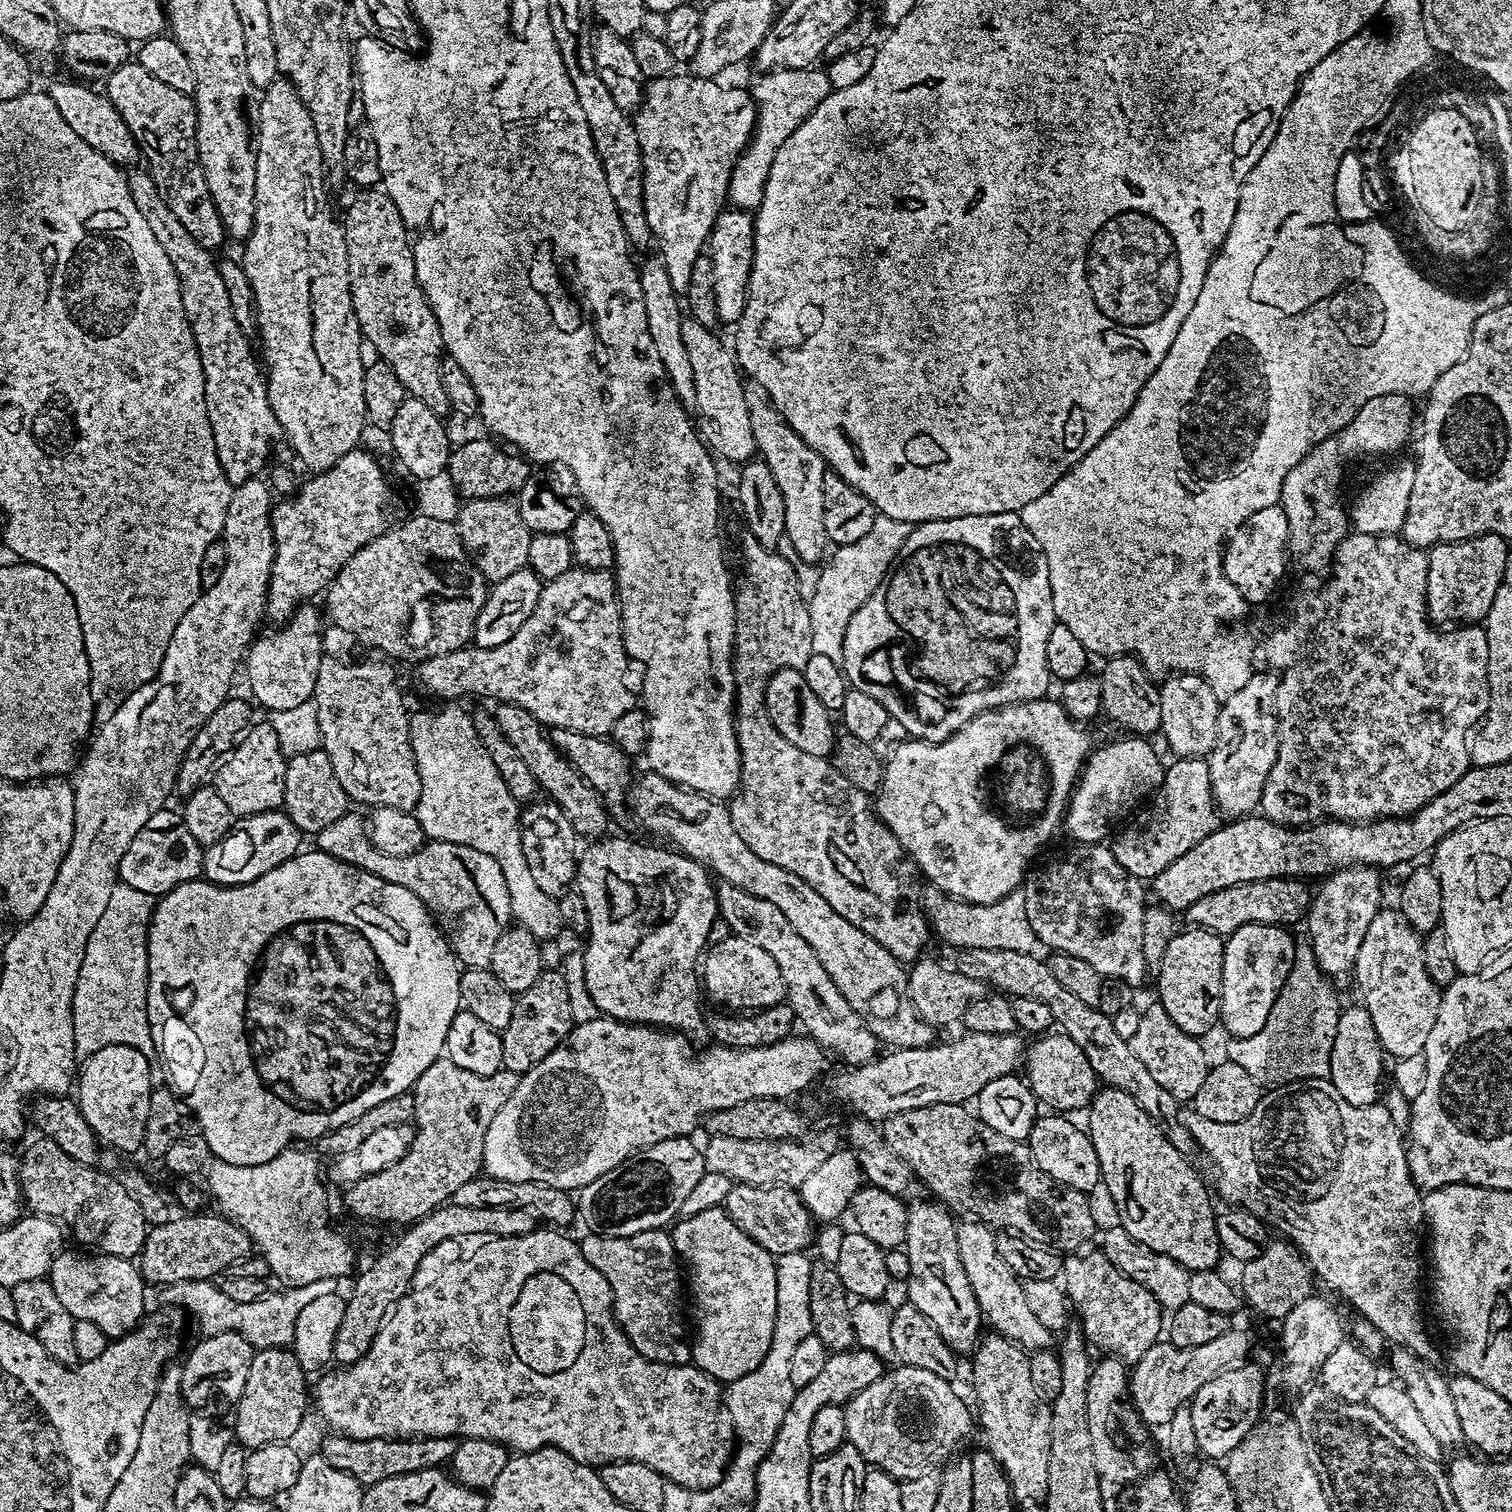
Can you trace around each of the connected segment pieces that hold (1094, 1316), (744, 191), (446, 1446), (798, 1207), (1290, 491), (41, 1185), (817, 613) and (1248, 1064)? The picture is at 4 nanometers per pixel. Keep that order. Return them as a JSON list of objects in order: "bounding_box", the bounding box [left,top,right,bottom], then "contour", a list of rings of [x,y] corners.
[{"bounding_box":[1062,1250,1161,1366],"contour":[[[1100,1250],[1087,1252],[1069,1255],[1062,1264],[1062,1287],[1071,1311],[1080,1315],[1078,1323],[1092,1348],[1101,1348],[1101,1353],[1135,1366],[1161,1339],[1161,1306],[1146,1287],[1122,1274]]]},{"bounding_box":[728,66,834,210],"contour":[[[813,66],[811,68],[777,68],[768,70],[763,73],[764,77],[756,85],[751,85],[752,98],[758,105],[758,119],[756,131],[752,133],[752,143],[745,148],[743,156],[737,160],[736,167],[732,169],[728,200],[735,207],[745,210],[755,210],[760,207],[764,197],[764,187],[770,174],[770,166],[774,162],[778,150],[782,150],[786,140],[802,126],[804,120],[834,91],[832,83],[828,81],[827,71],[820,69],[819,72],[818,69],[819,67]]]},{"bounding_box":[318,1434,457,1486],"contour":[[[328,1434],[318,1452],[326,1458],[326,1462],[330,1462],[330,1466],[334,1466],[334,1470],[342,1470],[342,1474],[350,1474],[350,1478],[358,1483],[371,1486],[386,1482],[388,1478],[398,1478],[427,1468],[447,1465],[455,1455],[457,1447],[455,1439],[442,1434],[434,1434],[429,1438],[398,1440],[354,1440],[347,1434]]]},{"bounding_box":[724,1183,815,1258],"contour":[[[737,1183],[728,1192],[724,1209],[752,1241],[758,1242],[774,1258],[782,1254],[804,1252],[815,1239],[815,1221],[799,1193],[793,1189]]]},{"bounding_box":[1281,421,1360,572],"contour":[[[1350,421],[1337,435],[1329,436],[1308,452],[1306,458],[1290,470],[1283,483],[1281,507],[1286,510],[1290,527],[1289,555],[1293,563],[1308,572],[1316,572],[1331,565],[1337,546],[1350,532],[1350,516],[1342,508],[1340,490],[1344,469],[1354,460],[1360,434],[1358,422]]]},{"bounding_box":[20,1138,150,1260],"contour":[[[40,1138],[37,1144],[28,1148],[28,1153],[20,1160],[20,1189],[24,1195],[27,1211],[33,1216],[47,1216],[49,1220],[55,1220],[61,1225],[69,1226],[76,1231],[80,1240],[89,1244],[89,1249],[105,1256],[117,1256],[132,1260],[139,1257],[147,1240],[150,1225],[148,1219],[142,1214],[142,1206],[130,1198],[126,1186],[115,1176],[106,1176],[98,1172],[97,1167],[88,1167],[82,1162],[75,1161],[61,1146],[52,1140]]]},{"bounding_box":[807,515,910,662],"contour":[[[877,515],[866,538],[858,538],[858,542],[853,544],[839,545],[831,553],[830,559],[819,569],[820,581],[816,589],[807,597],[813,653],[826,654],[837,662],[843,661],[846,632],[854,614],[885,583],[890,569],[905,551],[909,531],[910,525],[906,522]]]},{"bounding_box":[1227,943,1342,1086],"contour":[[[1297,943],[1294,966],[1286,978],[1284,989],[1280,991],[1274,1002],[1274,1010],[1270,1010],[1270,1018],[1266,1018],[1266,1026],[1262,1026],[1262,1030],[1258,1030],[1258,1034],[1250,1038],[1229,1039],[1227,1059],[1242,1066],[1246,1074],[1250,1074],[1264,1086],[1283,1086],[1327,1077],[1330,1070],[1330,1050],[1334,1046],[1334,1034],[1342,1011],[1342,1004],[1336,1001],[1335,990],[1328,984],[1331,984],[1329,977],[1325,976],[1318,966],[1311,944]]]}]

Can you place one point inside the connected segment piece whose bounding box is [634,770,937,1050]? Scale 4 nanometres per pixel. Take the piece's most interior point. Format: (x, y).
(876, 984)

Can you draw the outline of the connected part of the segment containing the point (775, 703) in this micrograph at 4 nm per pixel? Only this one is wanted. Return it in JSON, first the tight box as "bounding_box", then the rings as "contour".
{"bounding_box":[764,668,838,758],"contour":[[[783,668],[768,677],[764,691],[764,705],[770,714],[770,722],[793,746],[798,746],[806,754],[825,758],[831,757],[836,746],[838,728],[832,725],[833,713],[818,700],[818,697],[806,682],[803,671],[799,668]]]}

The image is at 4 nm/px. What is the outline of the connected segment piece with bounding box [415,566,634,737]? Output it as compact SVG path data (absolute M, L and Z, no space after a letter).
M573 566L541 587L534 614L526 618L510 642L493 648L460 648L450 654L421 659L415 667L421 690L428 696L441 696L441 701L460 698L456 696L493 696L496 702L524 707L549 729L566 728L584 736L607 737L618 718L634 706L632 692L628 689L628 664L630 657L624 649L620 593L616 589L615 575L611 571Z

